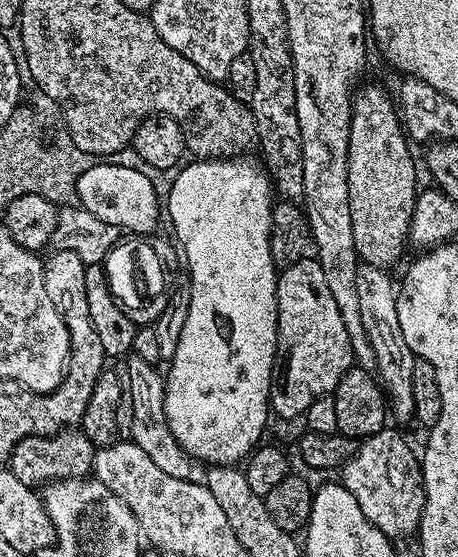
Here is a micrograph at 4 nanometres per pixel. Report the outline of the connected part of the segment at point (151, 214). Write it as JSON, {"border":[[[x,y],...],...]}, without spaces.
{"border":[[[92,162],[76,180],[76,196],[79,207],[90,210],[94,218],[118,226],[128,234],[152,234],[157,231],[156,223],[162,220],[162,200],[156,197],[156,188],[139,167],[127,168],[116,162]]]}

